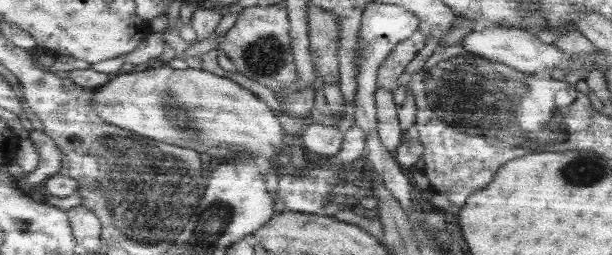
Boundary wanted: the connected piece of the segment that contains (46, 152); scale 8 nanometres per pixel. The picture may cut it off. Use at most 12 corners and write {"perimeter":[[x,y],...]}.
{"perimeter":[[35,120],[30,138],[41,153],[41,166],[20,180],[27,193],[60,175],[65,155]]}

